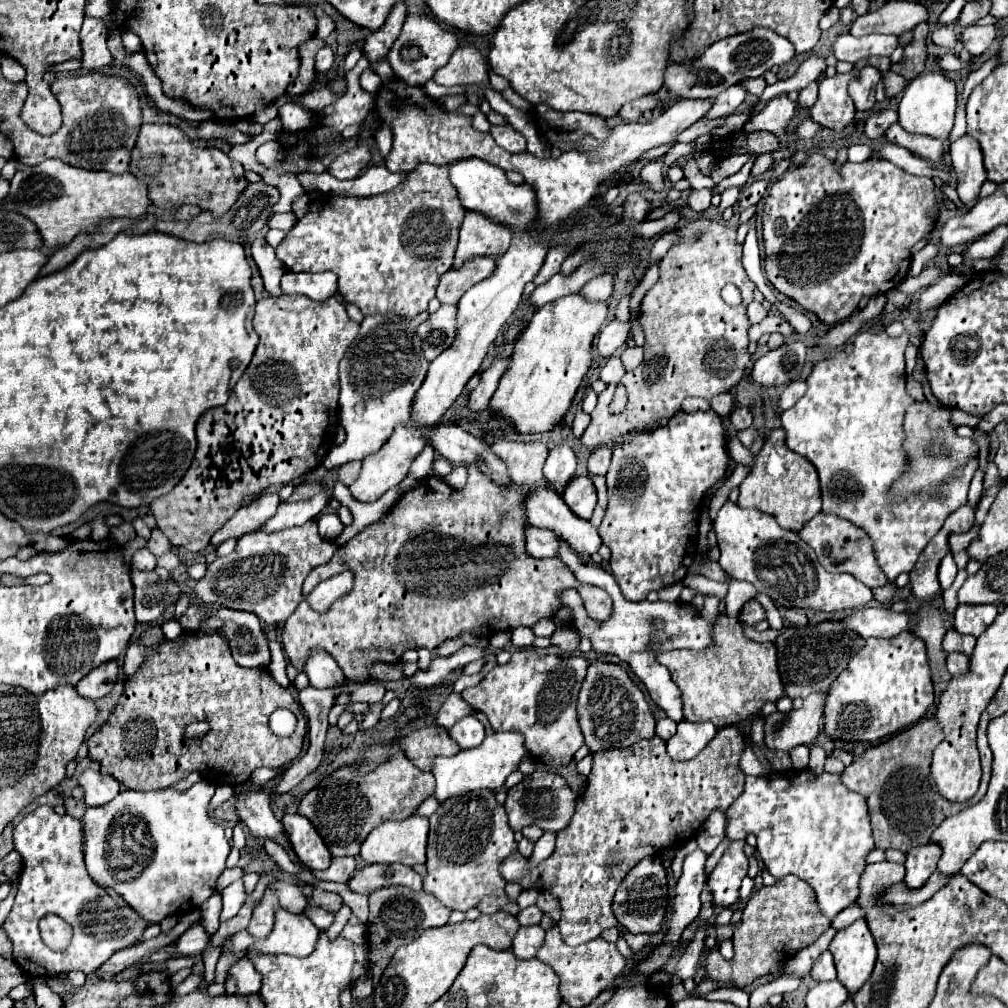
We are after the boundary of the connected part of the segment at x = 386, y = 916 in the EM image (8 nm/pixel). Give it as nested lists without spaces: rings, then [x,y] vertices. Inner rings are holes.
[[[389,886],[377,890],[369,896],[369,920],[367,920],[367,948],[369,948],[369,974],[373,984],[379,984],[379,978],[387,964],[391,962],[393,954],[399,946],[409,944],[415,940],[423,930],[445,926],[449,922],[451,908],[443,906],[433,894],[419,890],[413,892],[405,886]]]

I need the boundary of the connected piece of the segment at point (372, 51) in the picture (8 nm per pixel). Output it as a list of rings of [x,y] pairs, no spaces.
[[[397,2],[385,22],[383,28],[379,28],[377,32],[371,32],[365,40],[365,46],[363,46],[363,52],[367,56],[369,62],[377,62],[381,58],[385,58],[393,46],[393,42],[397,40],[397,36],[401,34],[401,28],[403,28],[403,22],[405,22],[405,16],[407,16],[407,10],[405,10],[405,4]]]

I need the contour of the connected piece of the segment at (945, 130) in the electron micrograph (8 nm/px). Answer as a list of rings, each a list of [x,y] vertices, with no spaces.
[[[941,70],[925,72],[905,86],[903,98],[899,102],[899,124],[907,132],[927,134],[931,138],[947,140],[947,136],[953,128],[953,122],[955,122],[955,108],[957,108],[957,86],[955,86],[955,82],[949,76],[945,76]]]

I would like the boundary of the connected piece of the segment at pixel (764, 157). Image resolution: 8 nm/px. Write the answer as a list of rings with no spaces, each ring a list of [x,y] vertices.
[[[761,154],[761,156],[757,156],[757,160],[755,160],[753,168],[751,168],[751,176],[753,176],[753,178],[761,176],[763,172],[767,172],[767,170],[771,168],[771,164],[773,164],[771,154]]]

